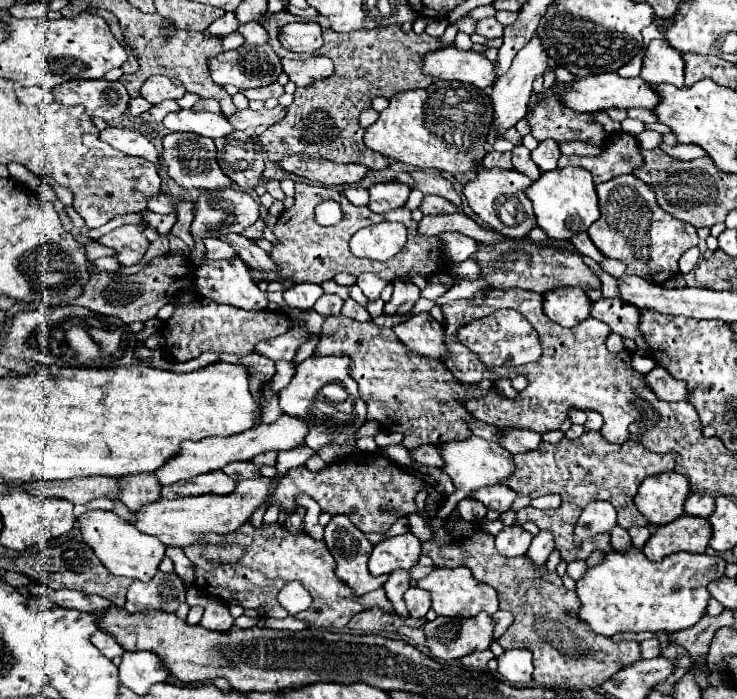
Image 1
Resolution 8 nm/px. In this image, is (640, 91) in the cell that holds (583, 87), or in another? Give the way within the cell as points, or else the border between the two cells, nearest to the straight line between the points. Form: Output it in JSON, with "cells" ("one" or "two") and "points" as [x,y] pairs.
{"cells":"one","points":[[595,92],[630,101]]}

